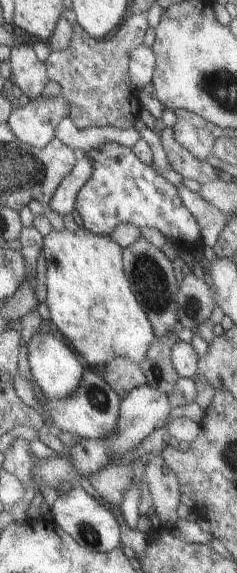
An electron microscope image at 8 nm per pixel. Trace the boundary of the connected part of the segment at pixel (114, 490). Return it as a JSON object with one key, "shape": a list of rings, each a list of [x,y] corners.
{"shape":[[[131,463],[119,466],[108,464],[99,469],[98,473],[91,473],[91,476],[87,477],[87,481],[101,499],[117,506],[121,503],[123,489],[131,483],[131,479],[133,479]]]}

